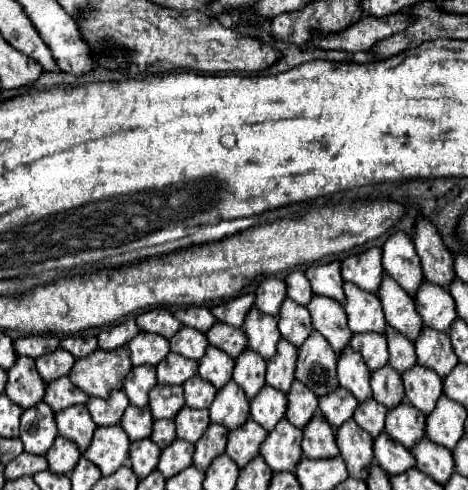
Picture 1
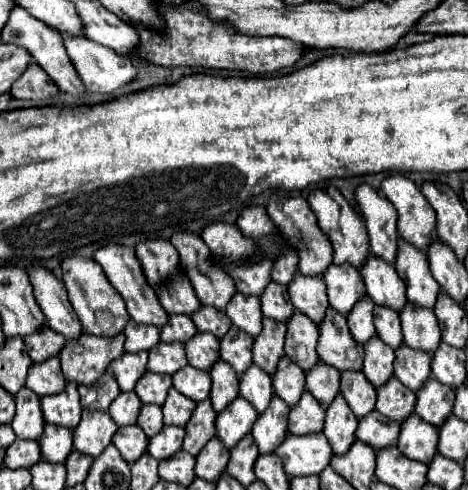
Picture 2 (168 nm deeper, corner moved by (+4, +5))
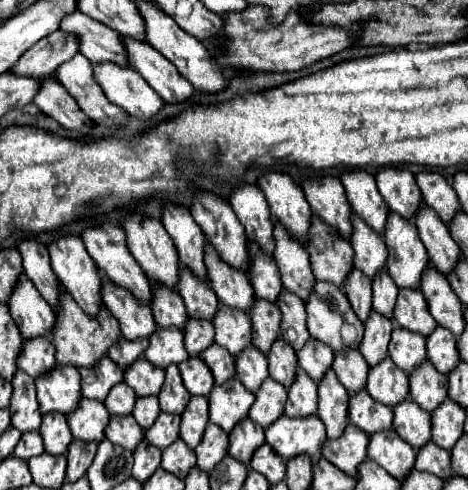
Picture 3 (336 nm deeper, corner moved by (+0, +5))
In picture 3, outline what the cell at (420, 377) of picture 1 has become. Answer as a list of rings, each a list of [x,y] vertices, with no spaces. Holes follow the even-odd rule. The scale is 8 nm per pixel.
[[[396,327],[392,331],[388,355],[396,363],[396,367],[400,367],[404,373],[410,375],[418,365],[422,365],[428,359],[424,341],[426,339],[422,335],[402,329],[402,327]]]

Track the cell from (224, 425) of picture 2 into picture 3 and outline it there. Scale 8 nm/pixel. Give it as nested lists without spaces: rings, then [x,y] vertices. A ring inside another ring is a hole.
[[[238,379],[216,385],[208,399],[210,423],[222,427],[226,433],[230,433],[244,417],[248,417],[248,409],[254,403],[254,395]]]

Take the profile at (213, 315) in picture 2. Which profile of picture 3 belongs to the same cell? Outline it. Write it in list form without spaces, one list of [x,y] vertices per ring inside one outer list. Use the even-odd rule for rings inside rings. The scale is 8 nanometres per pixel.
[[[182,267],[180,271],[180,281],[178,281],[178,293],[184,299],[184,305],[188,309],[188,315],[192,319],[206,319],[214,321],[216,311],[218,311],[218,299],[208,287],[208,283],[202,283],[196,279],[188,269]]]

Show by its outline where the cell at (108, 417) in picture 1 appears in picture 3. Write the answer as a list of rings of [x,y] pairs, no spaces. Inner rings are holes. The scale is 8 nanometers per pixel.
[[[100,359],[100,363],[92,369],[80,369],[82,375],[82,397],[86,399],[96,399],[96,401],[104,401],[108,391],[124,381],[124,373],[120,367],[116,367],[116,363],[112,363],[112,359]]]

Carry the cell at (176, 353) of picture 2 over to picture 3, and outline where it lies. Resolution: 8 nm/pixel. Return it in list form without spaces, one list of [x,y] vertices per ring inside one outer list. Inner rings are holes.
[[[176,327],[170,329],[158,329],[152,337],[150,337],[150,347],[146,349],[144,357],[160,367],[166,369],[168,365],[178,365],[184,359],[188,359],[188,351],[184,347],[184,333]]]

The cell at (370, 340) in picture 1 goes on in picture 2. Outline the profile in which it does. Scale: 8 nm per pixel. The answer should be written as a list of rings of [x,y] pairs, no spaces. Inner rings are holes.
[[[366,295],[348,313],[348,327],[350,327],[356,343],[360,343],[360,345],[364,345],[376,333],[374,323],[372,323],[372,309],[374,309],[374,303]]]

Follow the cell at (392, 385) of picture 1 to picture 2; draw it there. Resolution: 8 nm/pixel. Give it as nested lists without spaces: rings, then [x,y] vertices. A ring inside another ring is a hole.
[[[370,337],[364,343],[364,367],[362,373],[370,379],[374,387],[380,387],[388,377],[392,375],[392,361],[394,361],[394,349],[386,347],[386,343],[380,337]]]

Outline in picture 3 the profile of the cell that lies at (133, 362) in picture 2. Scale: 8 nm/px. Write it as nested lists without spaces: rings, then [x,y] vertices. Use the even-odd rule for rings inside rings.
[[[120,339],[114,347],[108,349],[108,357],[120,367],[120,369],[128,369],[132,363],[136,363],[144,351],[148,347],[148,339],[136,339],[136,341],[126,341]]]

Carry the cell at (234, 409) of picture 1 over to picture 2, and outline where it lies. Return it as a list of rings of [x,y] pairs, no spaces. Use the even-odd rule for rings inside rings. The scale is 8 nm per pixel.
[[[222,359],[216,361],[210,369],[212,375],[212,393],[210,401],[214,405],[214,411],[222,411],[238,397],[238,375],[232,369],[232,365],[224,363]]]

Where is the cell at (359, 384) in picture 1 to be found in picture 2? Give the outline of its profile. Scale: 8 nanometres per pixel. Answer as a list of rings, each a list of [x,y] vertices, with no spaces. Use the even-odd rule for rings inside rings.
[[[328,307],[322,323],[318,325],[316,353],[324,363],[336,367],[338,371],[360,371],[362,369],[362,347],[350,335],[346,317],[338,313],[334,307]],[[350,347],[358,349],[356,361],[350,361],[346,357],[346,351]]]

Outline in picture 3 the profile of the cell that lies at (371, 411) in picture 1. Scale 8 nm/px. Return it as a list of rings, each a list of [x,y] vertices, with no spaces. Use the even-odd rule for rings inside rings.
[[[348,349],[348,351],[336,353],[334,363],[332,363],[332,369],[334,369],[338,381],[340,381],[350,393],[362,391],[362,389],[366,387],[370,367],[368,367],[368,363],[364,361],[364,357],[360,355],[360,351]]]

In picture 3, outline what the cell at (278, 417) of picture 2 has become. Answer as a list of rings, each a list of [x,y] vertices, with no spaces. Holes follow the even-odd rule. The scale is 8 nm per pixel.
[[[268,377],[262,387],[256,393],[256,401],[248,413],[248,417],[258,423],[262,429],[268,429],[272,421],[280,419],[284,413],[284,403],[286,403],[286,389],[276,383],[272,377]]]

